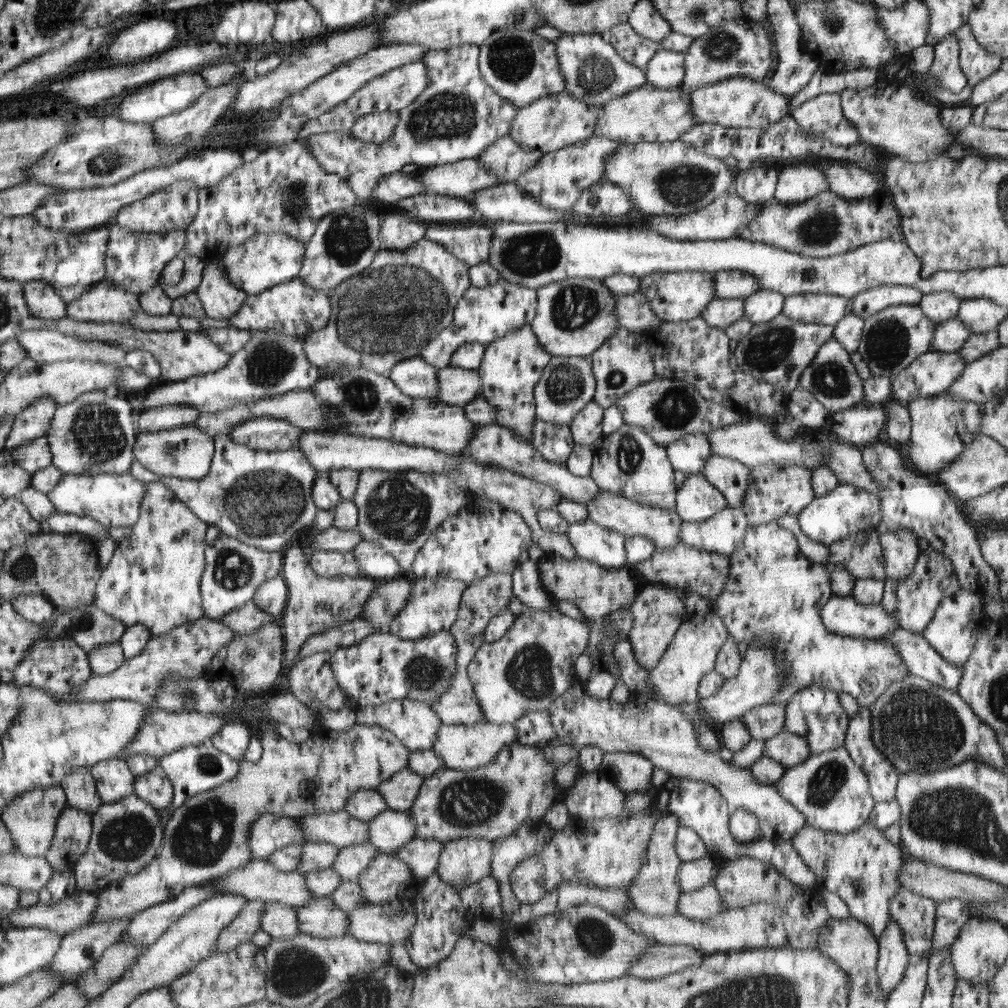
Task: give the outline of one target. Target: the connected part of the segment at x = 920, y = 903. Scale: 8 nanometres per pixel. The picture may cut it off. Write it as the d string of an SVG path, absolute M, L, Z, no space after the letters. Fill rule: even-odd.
M900 887L890 899L890 919L894 920L904 936L909 954L915 958L932 948L937 902L932 898Z

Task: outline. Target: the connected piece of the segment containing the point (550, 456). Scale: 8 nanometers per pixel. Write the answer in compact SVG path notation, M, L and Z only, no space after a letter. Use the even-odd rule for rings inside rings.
M536 418L532 428L532 444L544 460L556 464L566 464L575 448L574 437L568 426L548 424L540 418Z

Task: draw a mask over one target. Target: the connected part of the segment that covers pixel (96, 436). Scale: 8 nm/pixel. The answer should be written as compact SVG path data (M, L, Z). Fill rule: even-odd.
M105 391L85 392L71 403L56 407L47 438L51 442L52 463L63 473L73 475L124 474L134 460L132 410L126 399L108 398Z

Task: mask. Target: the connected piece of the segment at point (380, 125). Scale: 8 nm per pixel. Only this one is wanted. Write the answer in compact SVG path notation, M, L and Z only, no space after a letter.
M382 111L361 116L357 120L357 126L353 129L355 138L362 140L384 142L390 139L396 123L398 123L399 111Z

